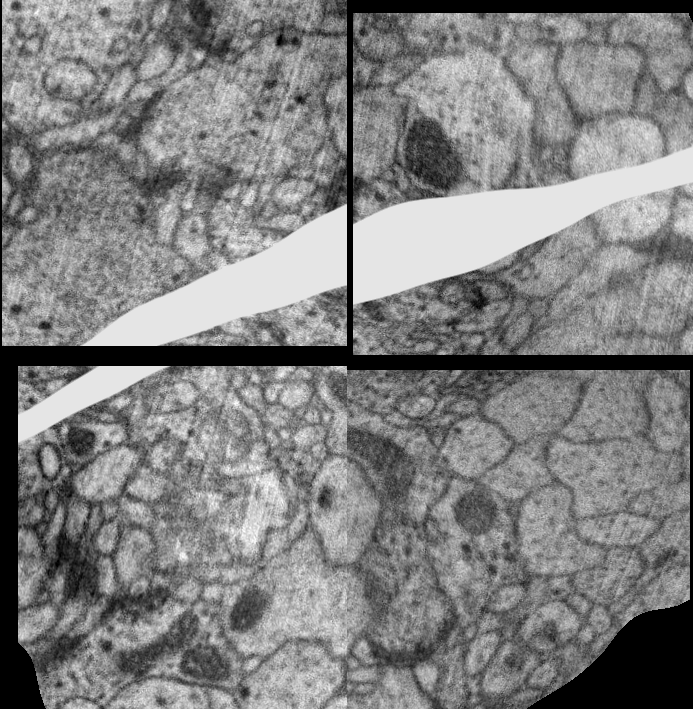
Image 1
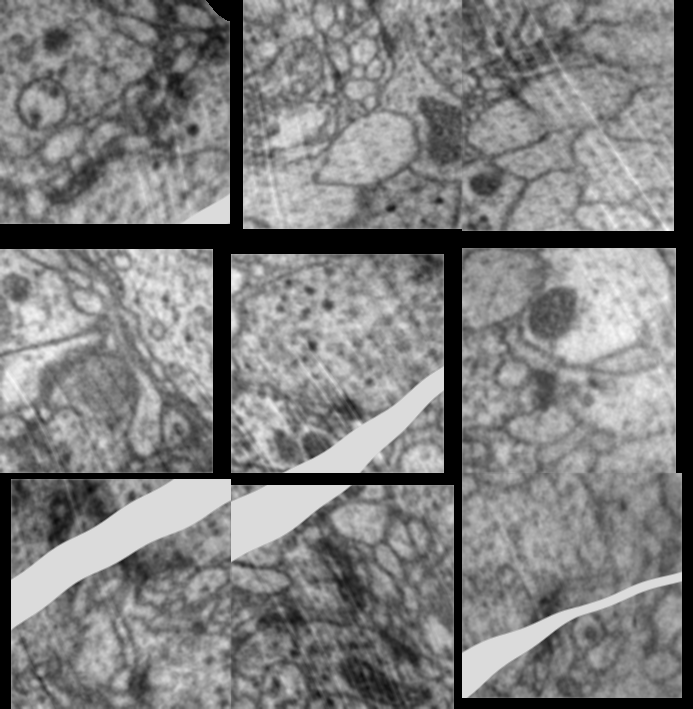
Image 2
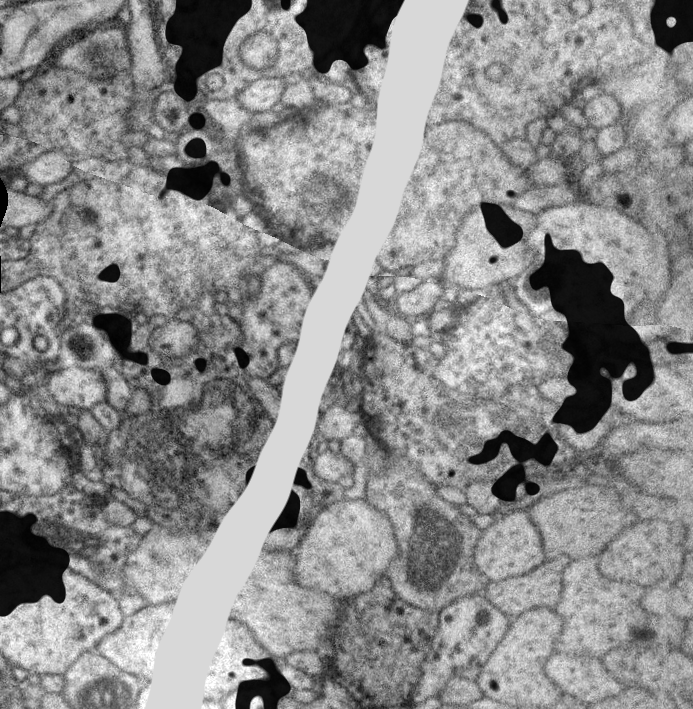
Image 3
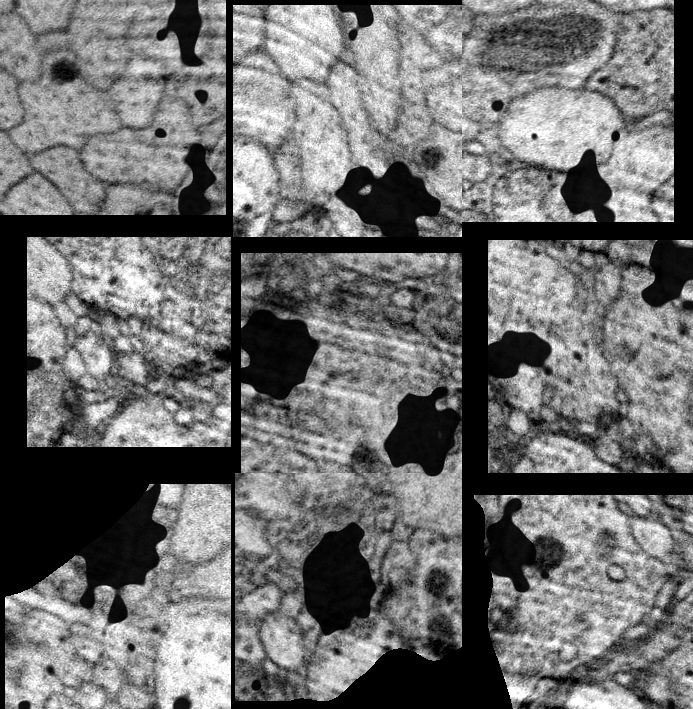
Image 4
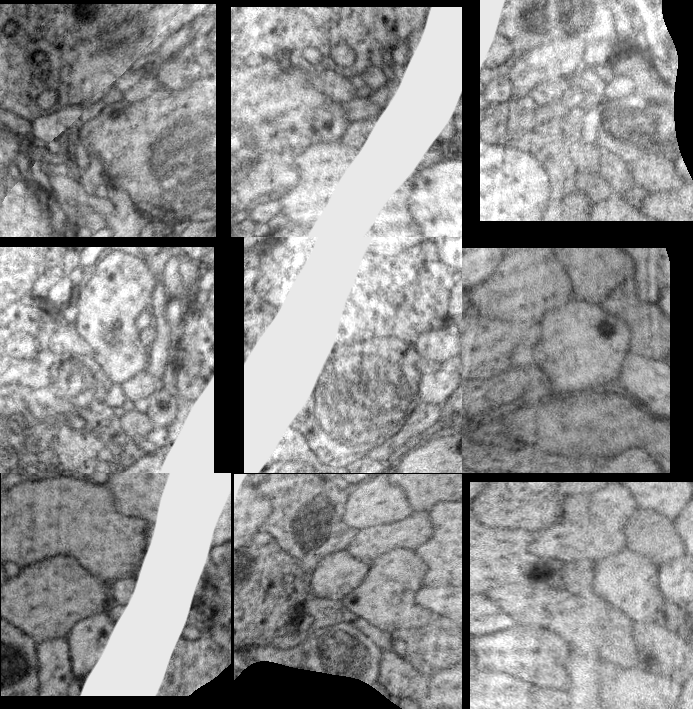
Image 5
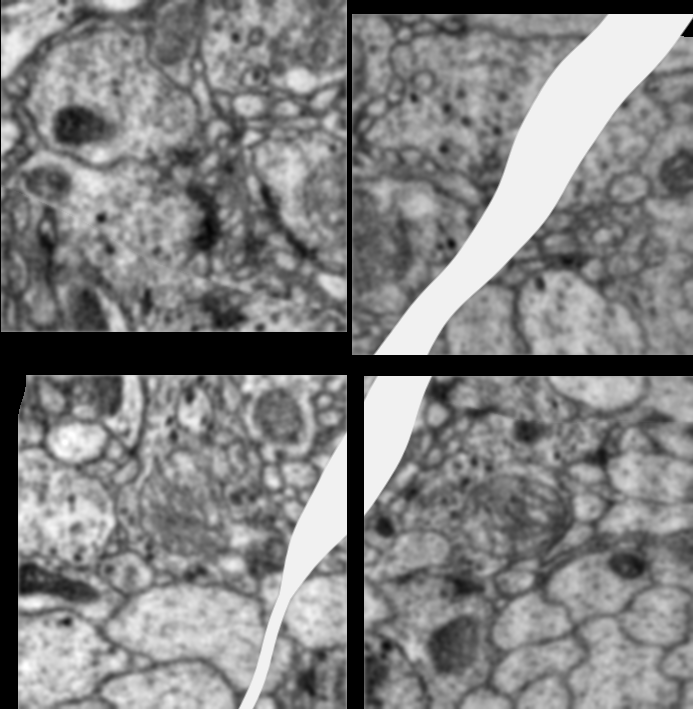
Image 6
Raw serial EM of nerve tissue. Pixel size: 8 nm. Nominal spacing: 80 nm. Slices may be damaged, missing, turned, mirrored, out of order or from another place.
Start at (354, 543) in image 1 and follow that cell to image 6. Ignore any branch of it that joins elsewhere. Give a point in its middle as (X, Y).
(323, 611)

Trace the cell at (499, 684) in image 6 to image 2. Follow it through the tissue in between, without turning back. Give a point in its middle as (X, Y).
(531, 162)

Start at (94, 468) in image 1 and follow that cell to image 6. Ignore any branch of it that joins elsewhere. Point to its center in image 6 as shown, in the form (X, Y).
(79, 443)

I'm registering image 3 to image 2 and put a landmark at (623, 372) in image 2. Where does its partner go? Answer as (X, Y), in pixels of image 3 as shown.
(658, 363)

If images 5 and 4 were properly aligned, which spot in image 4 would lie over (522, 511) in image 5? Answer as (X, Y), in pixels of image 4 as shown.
(3, 100)

